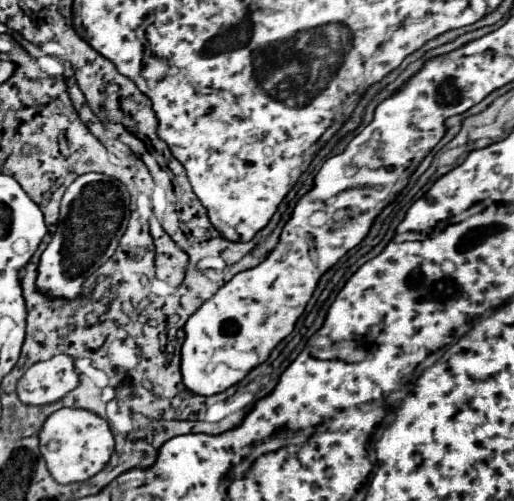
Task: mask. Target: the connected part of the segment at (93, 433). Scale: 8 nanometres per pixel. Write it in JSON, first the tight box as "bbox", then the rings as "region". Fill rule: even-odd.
{"bbox":[39,407,113,483],"region":[[[63,407],[51,413],[39,433],[39,451],[47,461],[47,469],[57,483],[77,483],[87,481],[99,473],[113,453],[113,433],[105,419],[87,409]],[[81,449],[81,451],[79,451]],[[95,459],[95,461],[93,461]]]}

